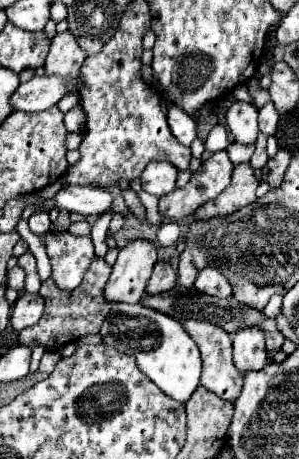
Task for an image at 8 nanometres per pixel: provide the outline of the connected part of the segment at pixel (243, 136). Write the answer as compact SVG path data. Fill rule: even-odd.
M236 100L226 110L226 126L238 144L254 144L258 136L258 110L248 104Z

